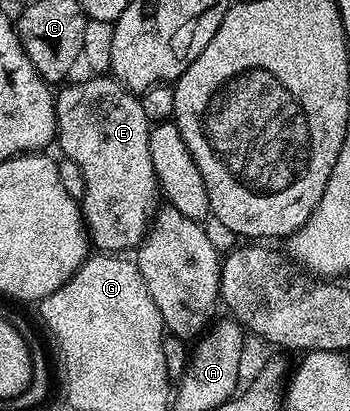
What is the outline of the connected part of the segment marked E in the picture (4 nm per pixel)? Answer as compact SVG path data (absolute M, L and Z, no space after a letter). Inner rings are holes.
M111 74L96 75L81 83L69 82L55 92L56 137L60 143L60 155L74 161L82 169L82 181L86 181L86 193L82 200L84 225L88 228L91 246L100 253L128 253L139 247L156 218L162 194L156 180L154 165L150 159L150 124L140 104L140 95L129 91Z

